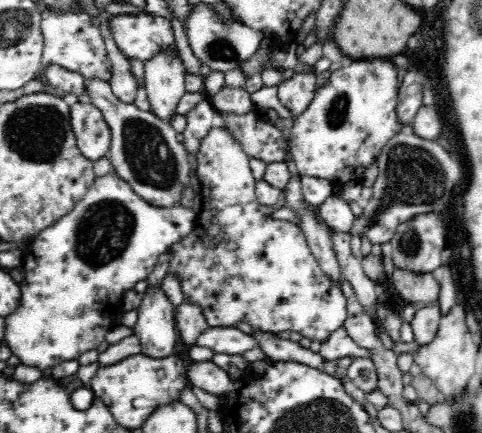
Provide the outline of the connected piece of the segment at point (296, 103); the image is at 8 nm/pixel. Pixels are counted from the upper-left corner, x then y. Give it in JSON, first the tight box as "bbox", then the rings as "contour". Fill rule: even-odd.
{"bbox":[277,72,317,117],"contour":[[[296,72],[290,79],[277,85],[277,96],[280,104],[291,111],[292,117],[302,113],[305,106],[308,105],[308,101],[314,97],[317,89],[314,83],[316,83],[315,72]]]}

